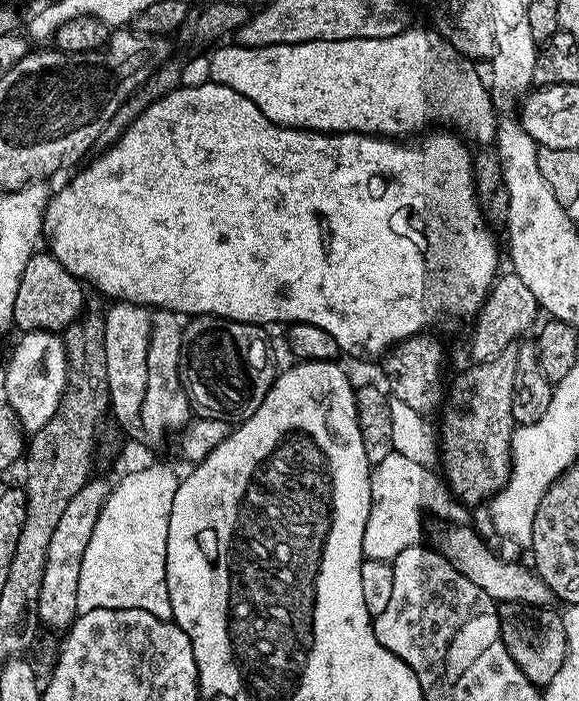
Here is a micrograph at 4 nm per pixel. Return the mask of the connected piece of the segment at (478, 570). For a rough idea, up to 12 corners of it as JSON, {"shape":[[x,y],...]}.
{"shape":[[448,526],[438,551],[506,604],[548,606],[531,567],[495,556],[471,526]]}

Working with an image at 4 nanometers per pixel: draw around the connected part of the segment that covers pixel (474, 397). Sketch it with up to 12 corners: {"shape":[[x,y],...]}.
{"shape":[[516,351],[446,388],[438,460],[465,506],[512,473]]}

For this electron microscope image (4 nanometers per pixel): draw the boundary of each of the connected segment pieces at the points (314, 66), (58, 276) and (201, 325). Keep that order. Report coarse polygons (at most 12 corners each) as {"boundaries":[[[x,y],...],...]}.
{"boundaries":[[[439,32],[211,53],[270,122],[496,138]],[[37,250],[22,270],[13,325],[63,333],[84,308],[85,285]],[[183,325],[199,419],[243,422],[274,379],[261,325]]]}

